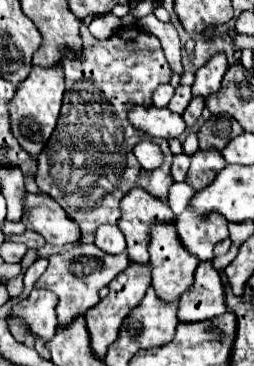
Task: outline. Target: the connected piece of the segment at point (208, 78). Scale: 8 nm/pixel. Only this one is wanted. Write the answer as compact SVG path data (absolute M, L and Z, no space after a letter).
M224 53L214 55L204 67L200 67L196 71L196 81L192 85L192 93L198 95L198 97L204 97L204 99L218 93L226 69L228 69L226 55Z

